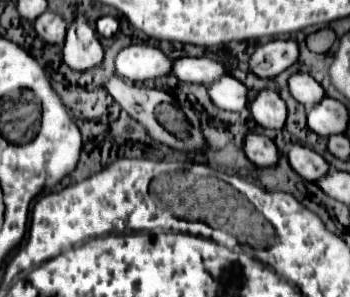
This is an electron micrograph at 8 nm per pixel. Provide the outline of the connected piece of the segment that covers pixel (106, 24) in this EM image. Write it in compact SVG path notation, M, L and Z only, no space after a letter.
M101 16L101 18L97 20L97 34L99 34L99 36L111 38L111 36L115 36L117 30L119 30L117 18L113 18L113 16Z

